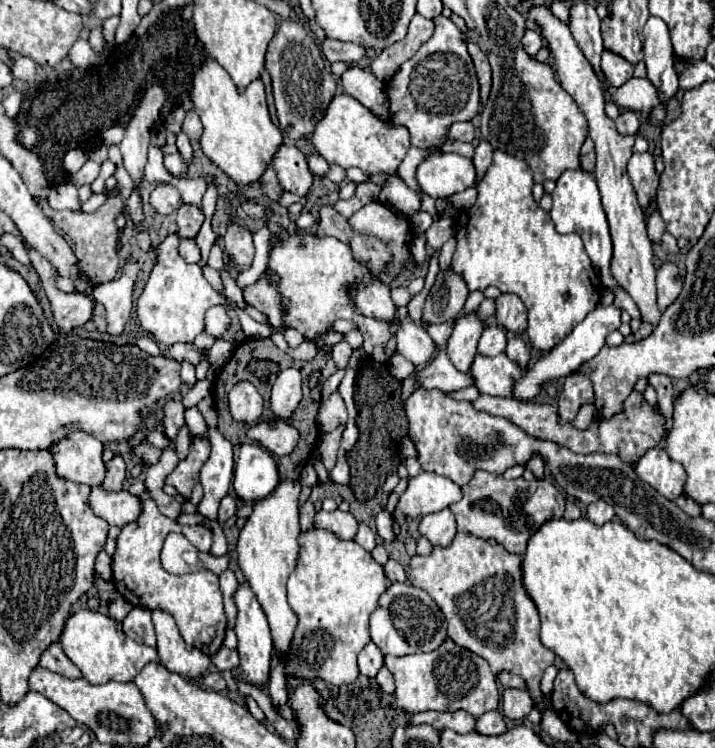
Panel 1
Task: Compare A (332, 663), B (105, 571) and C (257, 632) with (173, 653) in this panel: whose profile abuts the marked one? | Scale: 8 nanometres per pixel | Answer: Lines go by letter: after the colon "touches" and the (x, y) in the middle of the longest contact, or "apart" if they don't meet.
A: apart
B: apart
C: apart

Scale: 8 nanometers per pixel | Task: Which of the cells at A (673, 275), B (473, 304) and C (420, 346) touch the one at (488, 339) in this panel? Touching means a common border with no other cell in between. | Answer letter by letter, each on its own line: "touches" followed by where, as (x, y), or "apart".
A: apart
B: apart
C: apart

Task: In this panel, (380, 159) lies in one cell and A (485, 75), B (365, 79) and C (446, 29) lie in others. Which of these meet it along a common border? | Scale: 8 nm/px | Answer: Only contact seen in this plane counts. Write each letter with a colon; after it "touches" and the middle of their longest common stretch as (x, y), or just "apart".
A: apart
B: touches (365, 106)
C: touches (403, 127)

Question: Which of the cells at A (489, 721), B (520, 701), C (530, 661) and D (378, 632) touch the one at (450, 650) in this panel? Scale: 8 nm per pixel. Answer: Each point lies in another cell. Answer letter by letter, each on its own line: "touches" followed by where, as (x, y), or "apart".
A: touches (487, 711)
B: touches (500, 699)
C: touches (473, 653)
D: touches (417, 652)

